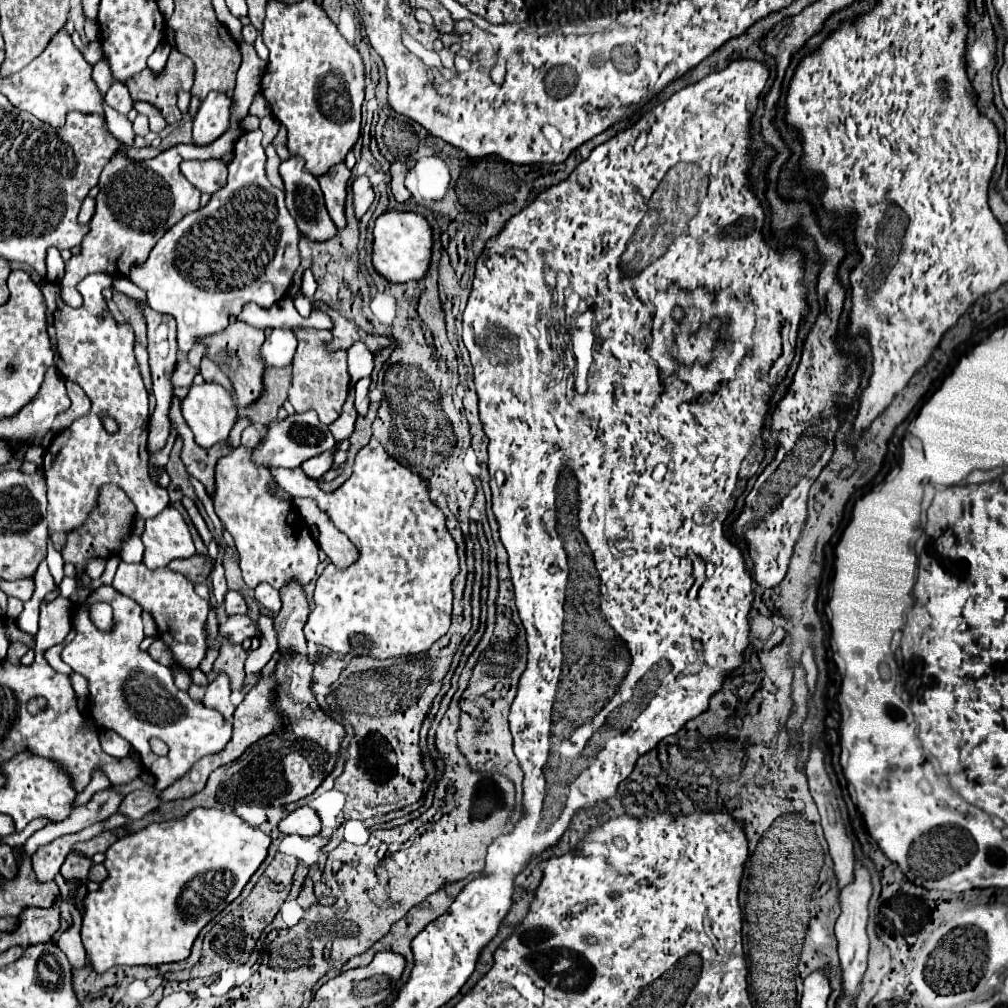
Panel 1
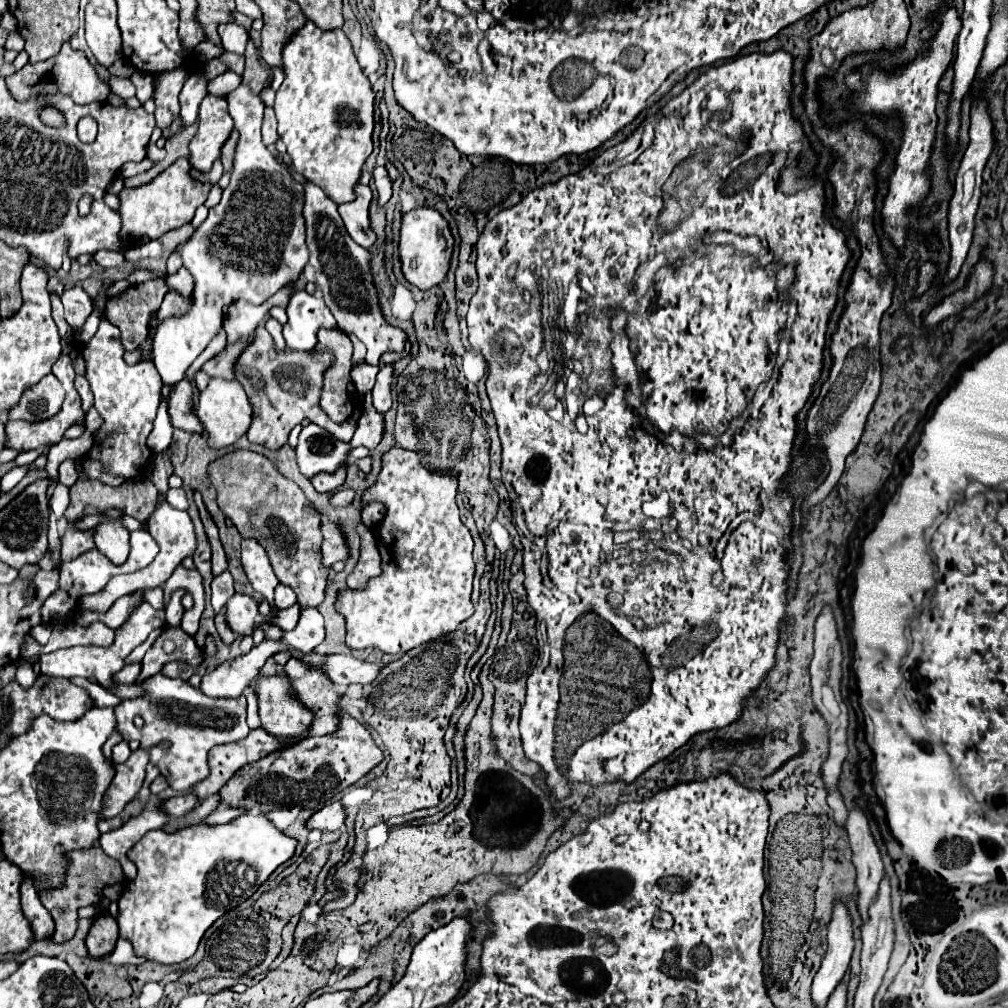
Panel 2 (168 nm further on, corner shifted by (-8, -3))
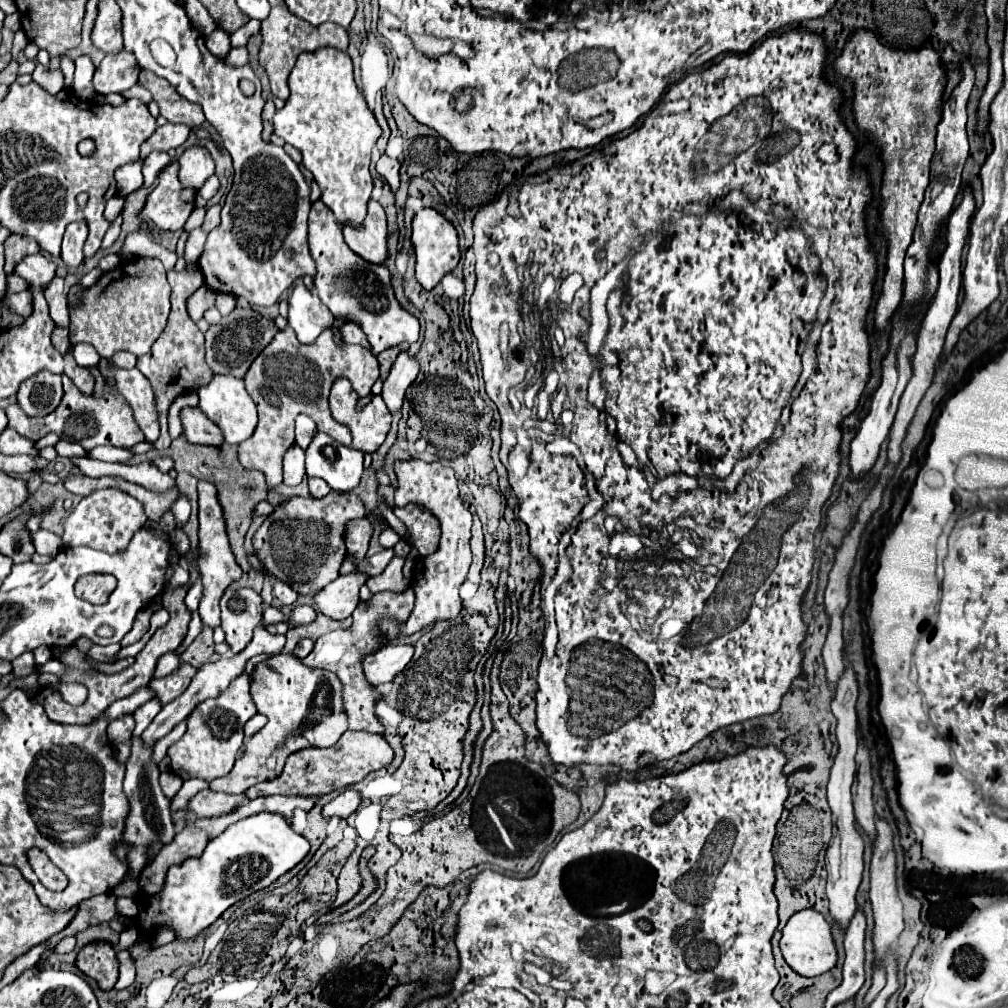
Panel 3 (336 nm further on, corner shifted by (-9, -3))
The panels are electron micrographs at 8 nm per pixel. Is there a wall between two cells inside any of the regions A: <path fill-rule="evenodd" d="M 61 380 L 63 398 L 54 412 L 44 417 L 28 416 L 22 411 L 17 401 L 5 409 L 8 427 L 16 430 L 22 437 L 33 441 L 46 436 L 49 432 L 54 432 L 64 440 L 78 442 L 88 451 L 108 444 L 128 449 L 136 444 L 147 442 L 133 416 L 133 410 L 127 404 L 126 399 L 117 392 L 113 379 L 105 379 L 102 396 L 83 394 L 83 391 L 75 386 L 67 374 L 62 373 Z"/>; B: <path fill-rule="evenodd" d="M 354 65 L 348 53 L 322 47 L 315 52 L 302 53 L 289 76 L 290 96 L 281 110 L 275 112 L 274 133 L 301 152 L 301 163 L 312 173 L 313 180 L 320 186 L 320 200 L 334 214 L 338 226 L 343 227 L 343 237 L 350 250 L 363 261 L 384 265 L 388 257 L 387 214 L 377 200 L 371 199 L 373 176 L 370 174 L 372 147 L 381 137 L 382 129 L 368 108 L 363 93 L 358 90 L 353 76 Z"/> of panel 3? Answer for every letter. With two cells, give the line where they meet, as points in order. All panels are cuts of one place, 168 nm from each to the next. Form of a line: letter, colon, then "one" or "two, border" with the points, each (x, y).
A: one
B: two, border (371, 199), (366, 207), (363, 225), (360, 228), (351, 228), (348, 225), (343, 227)

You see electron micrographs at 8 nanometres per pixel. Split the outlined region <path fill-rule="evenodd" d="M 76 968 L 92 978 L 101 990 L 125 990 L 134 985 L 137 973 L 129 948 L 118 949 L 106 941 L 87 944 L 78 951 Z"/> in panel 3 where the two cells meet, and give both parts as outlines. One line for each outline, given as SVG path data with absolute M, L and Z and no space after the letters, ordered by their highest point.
M91 942L78 951L76 968L92 978L101 990L110 991L119 978L116 952L109 942Z
M129 948L123 950L118 949L116 958L119 965L119 978L114 985L114 989L125 990L129 986L133 986L137 978L135 959L132 959Z

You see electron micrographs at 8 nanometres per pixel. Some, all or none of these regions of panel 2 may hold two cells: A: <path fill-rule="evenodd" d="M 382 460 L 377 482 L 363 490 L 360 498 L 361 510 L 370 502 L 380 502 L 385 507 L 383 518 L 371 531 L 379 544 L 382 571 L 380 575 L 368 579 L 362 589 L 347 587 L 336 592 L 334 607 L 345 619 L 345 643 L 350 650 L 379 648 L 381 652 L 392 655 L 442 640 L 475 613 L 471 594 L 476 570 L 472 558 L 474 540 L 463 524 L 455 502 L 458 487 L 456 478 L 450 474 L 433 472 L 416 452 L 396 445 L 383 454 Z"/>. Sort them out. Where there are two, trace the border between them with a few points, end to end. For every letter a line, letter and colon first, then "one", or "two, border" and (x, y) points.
A: one

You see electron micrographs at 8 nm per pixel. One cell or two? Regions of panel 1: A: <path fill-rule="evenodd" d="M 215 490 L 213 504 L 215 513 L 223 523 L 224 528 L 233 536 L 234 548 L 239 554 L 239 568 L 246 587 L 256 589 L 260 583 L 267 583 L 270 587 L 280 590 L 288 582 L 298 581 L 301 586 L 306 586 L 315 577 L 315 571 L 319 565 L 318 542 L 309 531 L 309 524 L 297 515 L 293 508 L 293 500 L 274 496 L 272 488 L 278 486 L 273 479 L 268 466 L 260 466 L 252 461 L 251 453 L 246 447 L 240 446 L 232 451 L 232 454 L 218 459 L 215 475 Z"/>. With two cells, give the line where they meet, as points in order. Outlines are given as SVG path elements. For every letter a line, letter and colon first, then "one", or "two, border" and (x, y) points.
A: one

